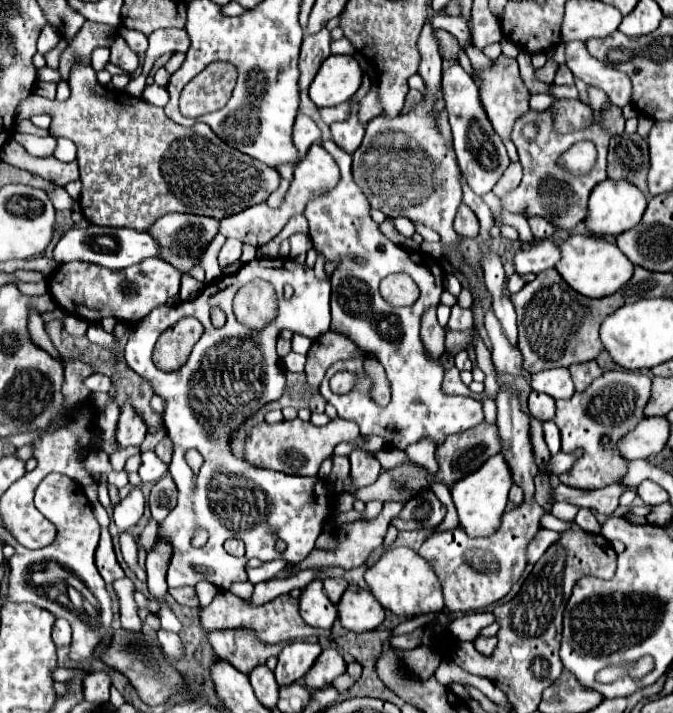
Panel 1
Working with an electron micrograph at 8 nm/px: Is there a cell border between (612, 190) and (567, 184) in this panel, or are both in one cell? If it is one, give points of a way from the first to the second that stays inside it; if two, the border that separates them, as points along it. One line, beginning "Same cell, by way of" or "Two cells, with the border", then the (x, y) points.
Two cells, with the border (585, 222), (591, 191), (594, 191), (594, 188), (599, 183), (608, 178)

